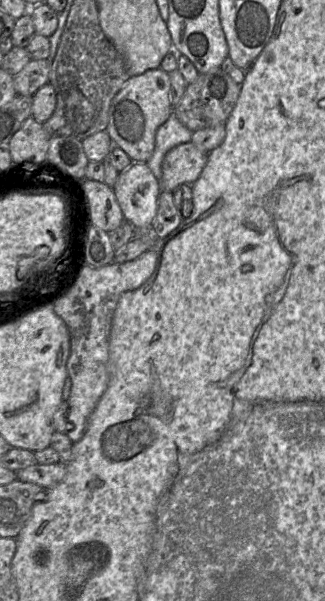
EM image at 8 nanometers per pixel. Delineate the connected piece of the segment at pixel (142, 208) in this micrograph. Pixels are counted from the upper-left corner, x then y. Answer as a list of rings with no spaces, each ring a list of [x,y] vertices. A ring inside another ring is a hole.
[[[133,162],[120,172],[113,190],[126,221],[135,229],[152,226],[161,188],[147,162]]]

